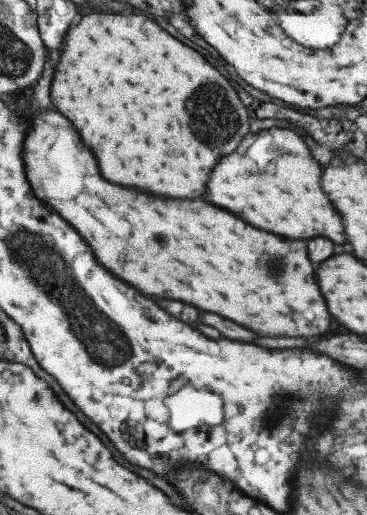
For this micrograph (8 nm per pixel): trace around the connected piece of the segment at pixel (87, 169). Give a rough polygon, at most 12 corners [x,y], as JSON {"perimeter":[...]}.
{"perimeter":[[32,111],[24,142],[80,147],[76,207],[98,261],[152,299],[266,337],[328,329],[306,243],[204,201],[102,177],[68,117]]}

